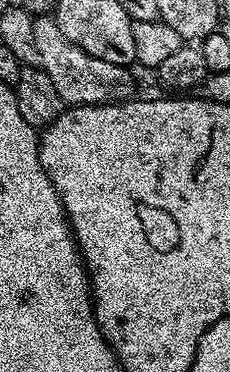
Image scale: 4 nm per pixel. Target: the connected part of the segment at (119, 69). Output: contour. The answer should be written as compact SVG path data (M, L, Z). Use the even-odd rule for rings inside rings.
M36 17L33 24L33 40L37 43L39 69L45 71L49 80L53 80L53 88L57 88L57 96L61 96L61 100L68 107L125 102L136 93L134 92L135 78L130 74L132 71L128 67L109 64L109 60L89 56L89 52L77 48L77 44L73 44L63 35L54 17Z

